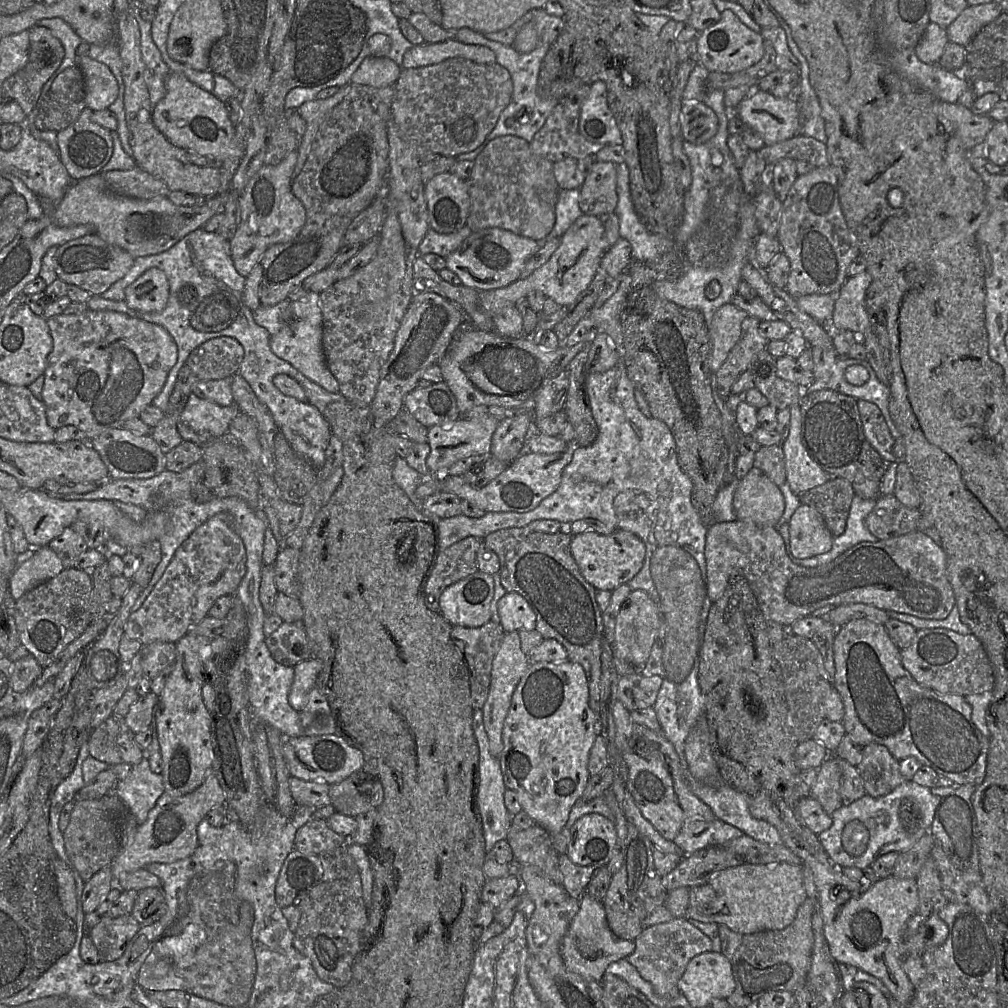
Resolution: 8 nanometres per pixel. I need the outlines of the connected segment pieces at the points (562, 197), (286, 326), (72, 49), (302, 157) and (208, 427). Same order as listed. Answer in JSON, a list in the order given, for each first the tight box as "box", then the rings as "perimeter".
[{"box":[537,189,584,247],"perimeter":[[[580,189],[559,190],[554,227],[546,237],[537,241],[539,247],[544,246],[552,238],[561,238],[575,220],[584,214],[579,206],[579,198]]]},{"box":[270,292,340,393],"perimeter":[[[307,292],[296,301],[290,301],[282,313],[282,327],[278,333],[270,336],[270,348],[279,358],[286,360],[307,378],[325,390],[338,393],[340,390],[337,379],[330,372],[322,349],[322,311],[320,293]]]},{"box":[37,17,83,93],"perimeter":[[[55,17],[42,19],[38,21],[37,26],[44,26],[48,28],[53,36],[55,36],[60,41],[64,48],[64,57],[60,66],[42,87],[41,93],[48,93],[55,78],[65,69],[76,65],[76,50],[83,40],[62,18]]]},{"box":[292,83,352,181],"perimeter":[[[349,83],[340,87],[338,92],[329,98],[307,101],[297,108],[299,114],[306,123],[306,129],[297,150],[298,160],[292,174],[292,181],[302,170],[307,160],[311,144],[324,117],[332,108],[343,100],[349,92],[351,84],[352,83]]]},{"box":[180,393,240,444],"perimeter":[[[191,393],[180,415],[180,421],[190,427],[205,444],[227,435],[230,422],[240,412],[234,403],[221,406]]]}]

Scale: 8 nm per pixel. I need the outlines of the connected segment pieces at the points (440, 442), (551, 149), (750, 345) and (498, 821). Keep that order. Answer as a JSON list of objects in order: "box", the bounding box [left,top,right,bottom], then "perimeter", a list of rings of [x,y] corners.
[{"box":[426,415,499,473],"perimeter":[[[482,415],[467,419],[460,417],[453,423],[440,426],[435,425],[428,430],[428,444],[430,452],[426,465],[432,473],[444,473],[452,464],[470,456],[488,456],[490,454],[492,436],[499,424],[499,420],[491,415]]]},{"box":[530,102,604,162],"perimeter":[[[563,102],[555,106],[542,128],[534,135],[530,146],[533,153],[551,162],[595,156],[604,147],[603,144],[588,141],[578,131],[571,131]]]},{"box":[715,315,768,399],"perimeter":[[[748,315],[741,325],[741,335],[725,362],[715,373],[719,396],[727,399],[736,379],[749,368],[757,353],[767,347],[768,340],[759,332],[760,320]]]},{"box":[473,710,512,854],"perimeter":[[[474,710],[473,730],[479,748],[480,784],[477,794],[477,803],[482,819],[482,828],[485,839],[485,850],[488,854],[494,845],[501,840],[506,840],[508,831],[512,826],[512,815],[504,803],[506,787],[503,781],[499,759],[490,754],[489,741],[485,732],[482,710]]]}]

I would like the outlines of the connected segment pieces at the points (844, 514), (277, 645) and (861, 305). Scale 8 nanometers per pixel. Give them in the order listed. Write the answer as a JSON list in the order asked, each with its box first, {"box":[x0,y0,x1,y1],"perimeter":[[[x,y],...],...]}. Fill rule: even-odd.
[{"box":[798,477,854,537],"perimeter":[[[832,477],[824,484],[798,494],[798,498],[801,504],[815,508],[822,515],[833,537],[837,537],[846,528],[854,495],[848,480]]]},{"box":[265,621,313,667],"perimeter":[[[283,621],[276,631],[265,638],[265,643],[273,659],[284,666],[294,667],[313,656],[302,621]]]},{"box":[831,271,872,337],"perimeter":[[[863,271],[849,276],[840,290],[836,300],[831,322],[831,331],[849,330],[861,337],[872,331],[866,310],[866,291],[872,282],[871,275]]]}]

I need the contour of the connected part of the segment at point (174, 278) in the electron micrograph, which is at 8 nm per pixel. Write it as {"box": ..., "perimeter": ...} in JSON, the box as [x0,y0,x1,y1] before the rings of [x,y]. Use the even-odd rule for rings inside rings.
{"box":[87,228,249,412],"perimeter":[[[198,228],[182,239],[180,239],[176,244],[174,244],[168,250],[161,252],[159,254],[140,256],[135,258],[133,266],[130,270],[123,276],[121,279],[113,283],[105,292],[101,295],[91,295],[90,299],[87,302],[88,309],[94,311],[116,311],[126,313],[131,317],[136,317],[151,323],[158,324],[164,327],[168,333],[171,335],[173,340],[177,345],[177,361],[175,365],[171,368],[167,380],[161,390],[161,392],[153,399],[152,406],[161,409],[166,412],[169,404],[170,395],[173,392],[177,375],[180,368],[183,366],[185,360],[189,356],[189,354],[197,348],[202,343],[210,340],[212,338],[221,337],[216,336],[216,332],[206,332],[206,331],[198,331],[191,326],[191,321],[194,316],[196,309],[202,301],[210,297],[212,295],[223,295],[224,300],[227,301],[230,305],[233,306],[234,298],[236,298],[240,306],[245,313],[248,313],[249,308],[242,301],[242,294],[245,285],[246,277],[240,275],[234,264],[231,257],[230,250],[230,241],[223,238],[217,232],[207,232],[202,228]],[[150,268],[159,268],[165,272],[167,276],[167,280],[169,282],[169,297],[165,308],[160,312],[141,312],[134,309],[131,309],[127,306],[125,302],[125,289],[131,283],[133,283],[138,277],[140,277],[145,271]]]}

